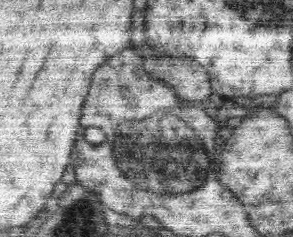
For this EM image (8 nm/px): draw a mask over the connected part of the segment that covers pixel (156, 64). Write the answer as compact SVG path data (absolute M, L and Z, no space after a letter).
M148 57L143 61L146 73L157 81L167 83L178 99L189 103L208 101L211 94L211 83L208 73L200 69L190 59L158 59Z

